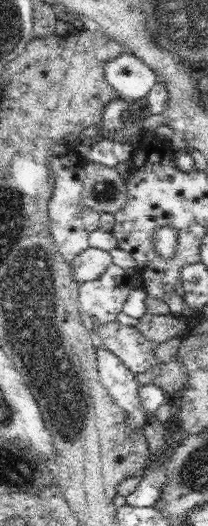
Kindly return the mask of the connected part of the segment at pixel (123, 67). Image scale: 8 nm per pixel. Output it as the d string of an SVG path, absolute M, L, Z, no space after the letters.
M122 52L104 68L106 82L127 101L138 102L157 82L150 67L129 52Z

